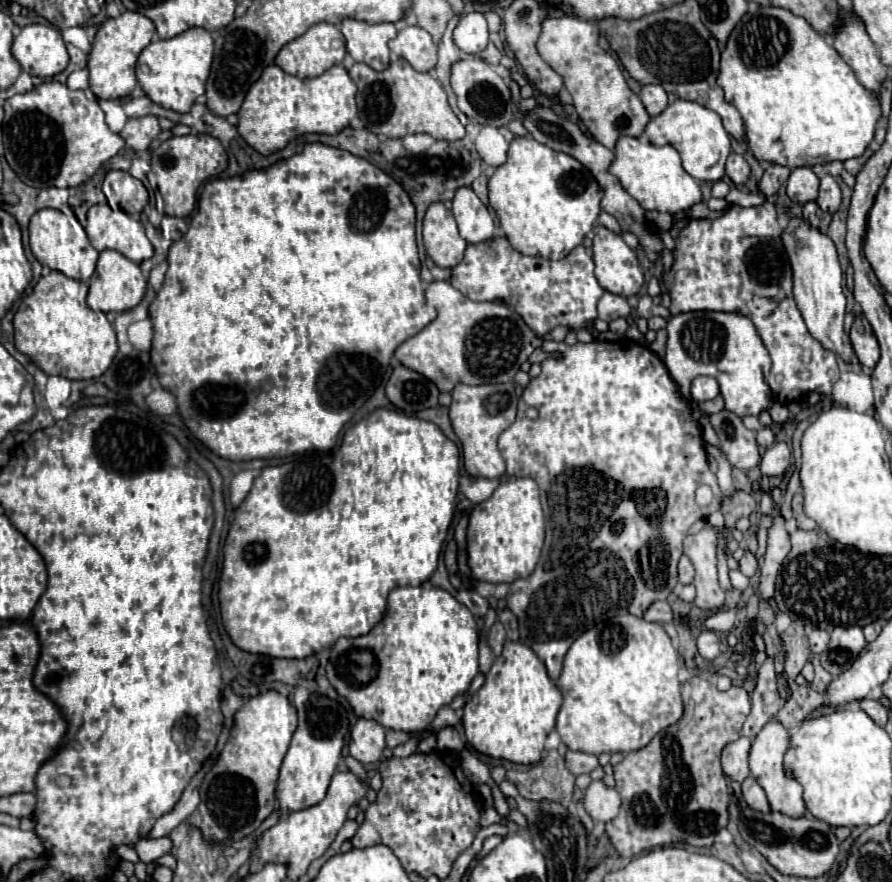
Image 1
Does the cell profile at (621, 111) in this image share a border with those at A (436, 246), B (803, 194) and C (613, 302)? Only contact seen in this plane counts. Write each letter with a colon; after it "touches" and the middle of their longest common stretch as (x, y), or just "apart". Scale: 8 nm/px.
A: apart
B: apart
C: apart

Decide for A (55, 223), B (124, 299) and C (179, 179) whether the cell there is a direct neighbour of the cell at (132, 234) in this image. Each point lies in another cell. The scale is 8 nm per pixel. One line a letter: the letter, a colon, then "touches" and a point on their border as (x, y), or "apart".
A: touches (89, 240)
B: touches (121, 254)
C: apart

